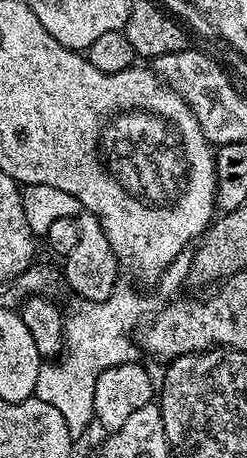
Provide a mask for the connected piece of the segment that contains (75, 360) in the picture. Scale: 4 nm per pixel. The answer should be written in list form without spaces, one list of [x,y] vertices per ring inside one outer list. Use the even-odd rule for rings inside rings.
[[[188,249],[177,254],[156,277],[157,285],[151,297],[141,297],[126,279],[122,279],[103,302],[79,300],[77,306],[67,312],[63,352],[54,362],[43,362],[40,373],[37,374],[34,395],[59,410],[71,434],[78,435],[93,422],[95,385],[100,373],[112,365],[132,363],[139,358],[139,346],[134,346],[130,337],[132,329],[146,313],[158,314],[181,292],[180,287],[185,286],[188,280],[192,257],[193,252]]]

